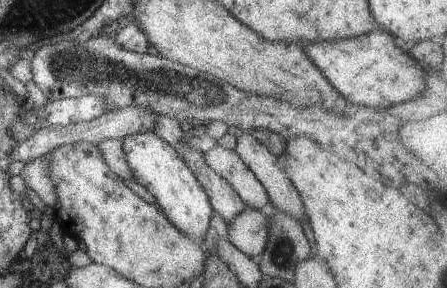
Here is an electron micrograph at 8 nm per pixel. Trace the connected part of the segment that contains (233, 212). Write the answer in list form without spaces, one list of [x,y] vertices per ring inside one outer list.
[[[183,145],[178,147],[178,150],[208,195],[213,211],[220,214],[227,225],[232,224],[232,221],[247,209],[238,193],[206,164],[202,151],[188,150]]]

